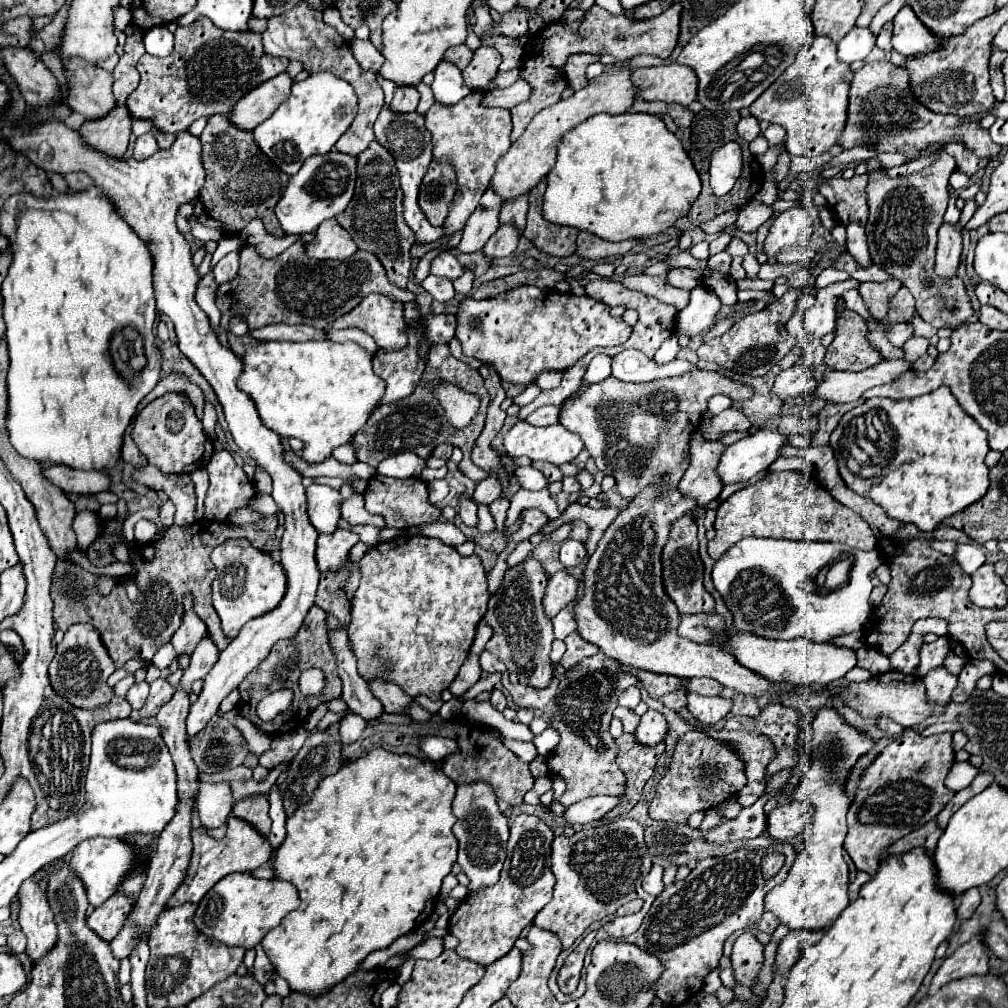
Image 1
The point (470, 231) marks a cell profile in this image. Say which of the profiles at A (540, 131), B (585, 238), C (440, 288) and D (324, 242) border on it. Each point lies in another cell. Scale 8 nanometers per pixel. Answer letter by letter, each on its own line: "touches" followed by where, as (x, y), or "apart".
A: touches (496, 194)
B: apart
C: apart
D: apart

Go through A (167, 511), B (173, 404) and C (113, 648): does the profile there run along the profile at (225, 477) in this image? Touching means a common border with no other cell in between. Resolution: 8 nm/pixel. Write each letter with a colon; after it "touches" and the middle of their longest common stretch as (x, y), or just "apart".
A: apart
B: touches (209, 459)
C: touches (214, 519)

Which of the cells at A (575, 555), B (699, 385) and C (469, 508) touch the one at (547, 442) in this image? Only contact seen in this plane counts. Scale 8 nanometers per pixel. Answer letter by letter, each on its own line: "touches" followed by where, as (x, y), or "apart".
A: apart
B: touches (573, 432)
C: apart

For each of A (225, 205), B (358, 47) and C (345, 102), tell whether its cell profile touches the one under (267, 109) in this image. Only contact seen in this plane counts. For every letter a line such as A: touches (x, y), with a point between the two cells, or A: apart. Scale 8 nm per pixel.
A: touches (236, 126)
B: apart
C: touches (275, 109)

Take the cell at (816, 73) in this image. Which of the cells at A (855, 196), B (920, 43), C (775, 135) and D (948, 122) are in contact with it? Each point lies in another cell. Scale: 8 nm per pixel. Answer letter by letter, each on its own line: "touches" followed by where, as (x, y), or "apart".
A: apart
B: apart
C: touches (783, 128)
D: touches (847, 109)

